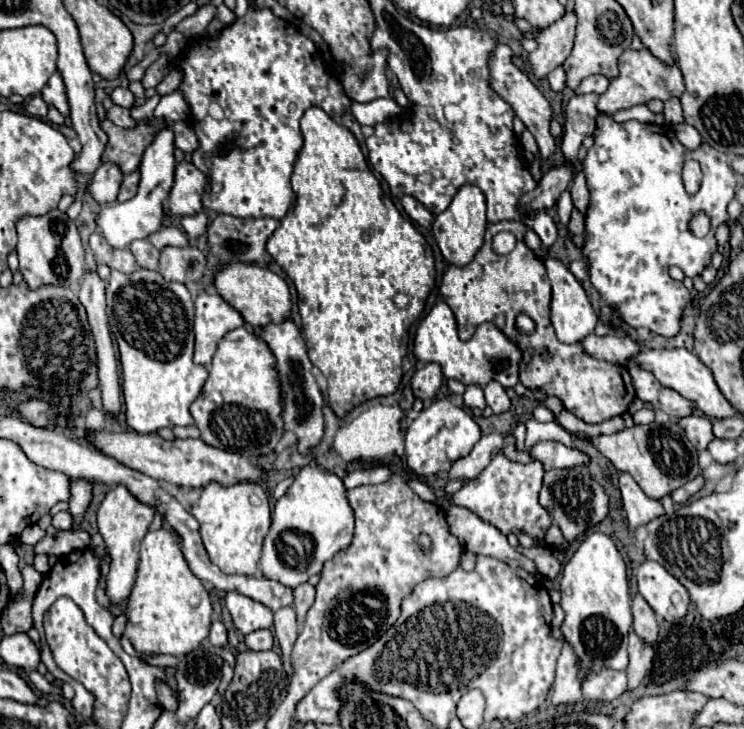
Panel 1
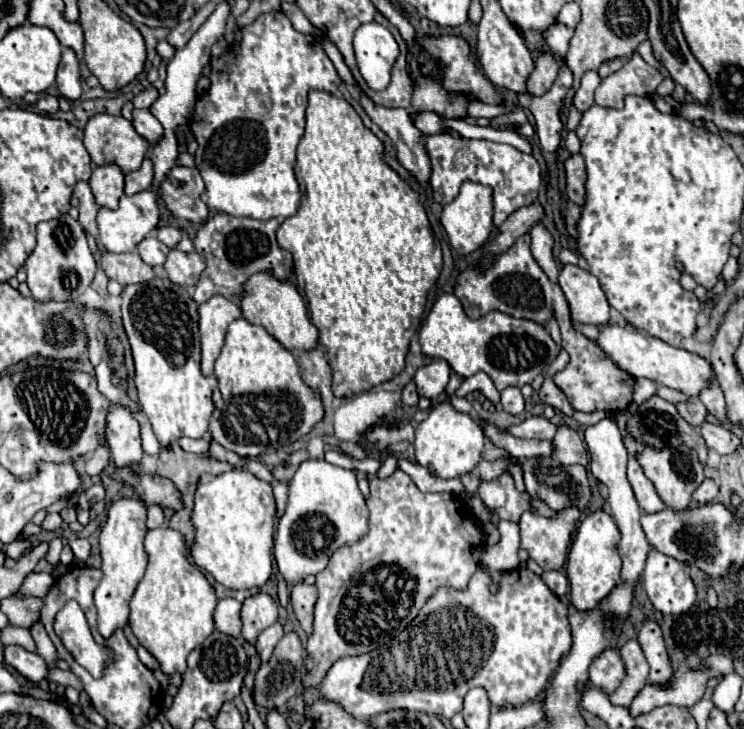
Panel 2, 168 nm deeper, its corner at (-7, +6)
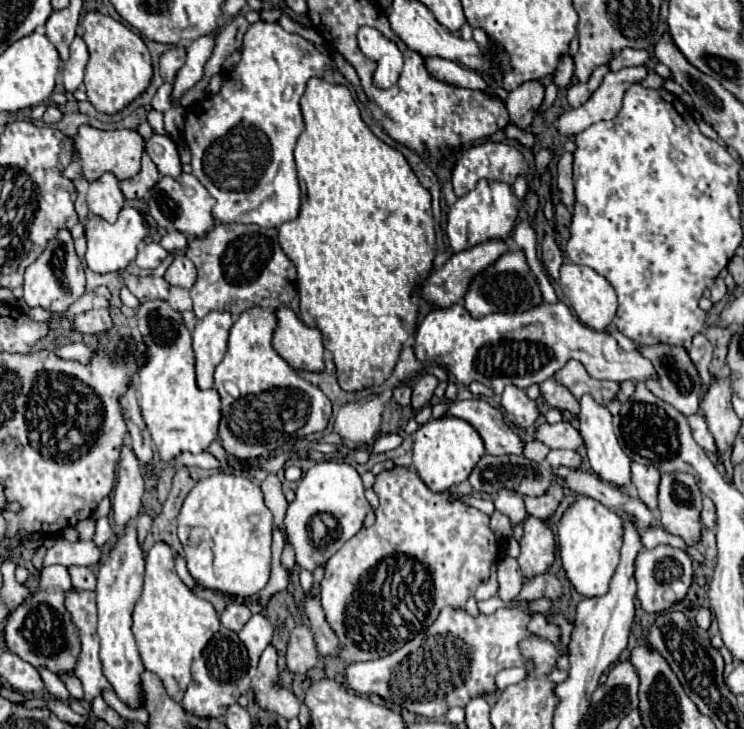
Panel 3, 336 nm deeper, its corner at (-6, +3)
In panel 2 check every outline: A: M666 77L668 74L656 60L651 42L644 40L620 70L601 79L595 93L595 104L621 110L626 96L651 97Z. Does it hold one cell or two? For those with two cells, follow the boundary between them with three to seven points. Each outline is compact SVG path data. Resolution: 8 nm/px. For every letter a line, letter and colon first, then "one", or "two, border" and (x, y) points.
A: two, border (637, 51), (647, 63), (663, 70)

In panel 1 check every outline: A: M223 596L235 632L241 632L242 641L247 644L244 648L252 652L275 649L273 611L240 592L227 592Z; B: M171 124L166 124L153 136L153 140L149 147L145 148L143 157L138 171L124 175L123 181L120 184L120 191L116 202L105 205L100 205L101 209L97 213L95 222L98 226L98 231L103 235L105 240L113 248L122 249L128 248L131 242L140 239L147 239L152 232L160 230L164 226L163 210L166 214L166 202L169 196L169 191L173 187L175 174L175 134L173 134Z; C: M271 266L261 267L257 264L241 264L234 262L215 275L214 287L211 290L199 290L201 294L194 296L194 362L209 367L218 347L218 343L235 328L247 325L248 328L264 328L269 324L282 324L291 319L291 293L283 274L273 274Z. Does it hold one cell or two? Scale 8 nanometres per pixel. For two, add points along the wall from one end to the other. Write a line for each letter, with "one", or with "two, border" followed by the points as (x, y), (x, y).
A: two, border (272, 629), (255, 629), (241, 636)
B: two, border (138, 170), (139, 181), (136, 192), (129, 199), (116, 202)
C: two, border (212, 289), (242, 317), (246, 324)

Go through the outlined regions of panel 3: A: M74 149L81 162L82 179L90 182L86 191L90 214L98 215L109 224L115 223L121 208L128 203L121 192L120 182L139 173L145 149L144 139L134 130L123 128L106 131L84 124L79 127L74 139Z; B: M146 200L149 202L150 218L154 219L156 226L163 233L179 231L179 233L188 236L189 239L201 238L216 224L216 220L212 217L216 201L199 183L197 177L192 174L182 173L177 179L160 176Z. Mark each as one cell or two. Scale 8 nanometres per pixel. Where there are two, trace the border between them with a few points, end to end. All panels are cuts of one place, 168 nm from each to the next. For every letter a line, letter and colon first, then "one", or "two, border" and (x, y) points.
A: two, border (90, 182), (105, 172), (110, 172), (119, 182)
B: one

